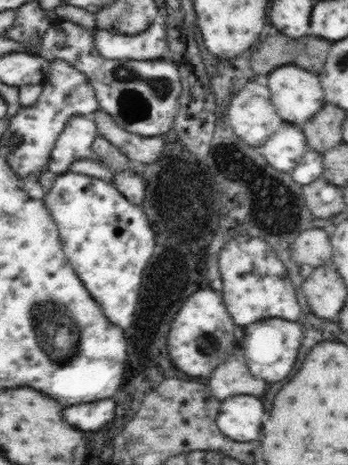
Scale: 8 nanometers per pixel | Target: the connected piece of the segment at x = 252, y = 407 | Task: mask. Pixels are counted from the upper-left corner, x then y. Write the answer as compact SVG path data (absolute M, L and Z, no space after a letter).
M248 394L233 396L221 401L216 424L224 435L234 440L258 440L262 432L260 416L264 404Z

